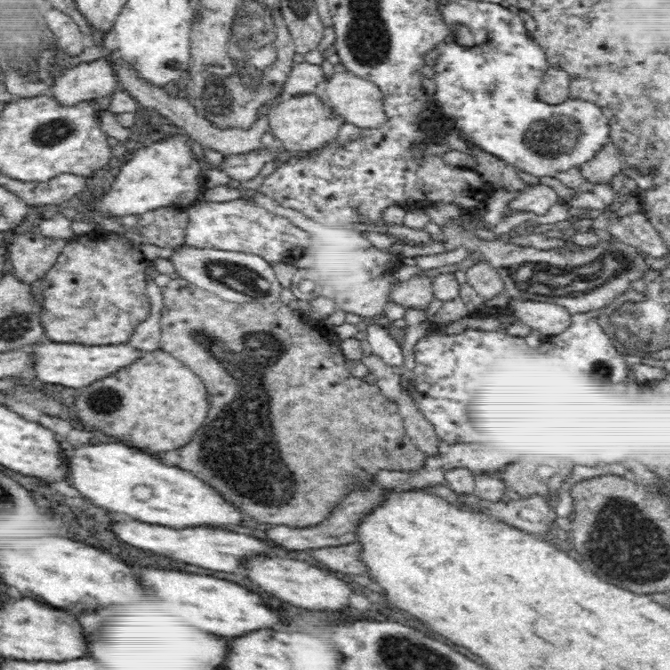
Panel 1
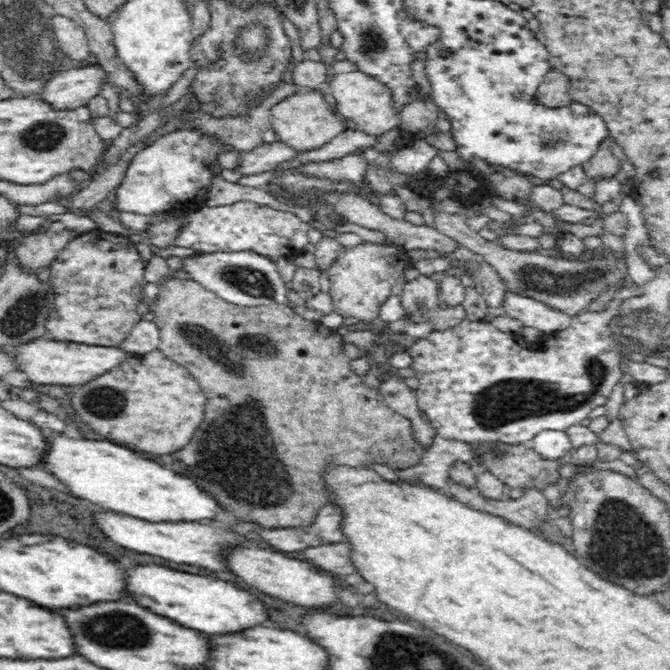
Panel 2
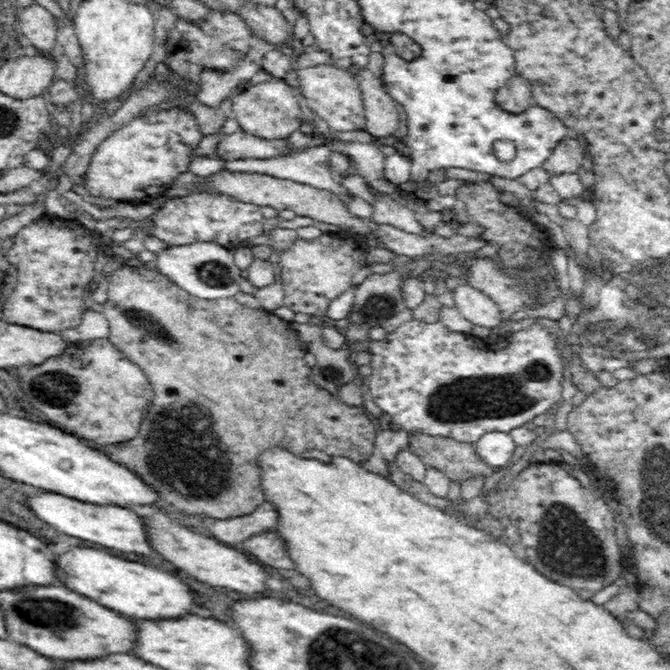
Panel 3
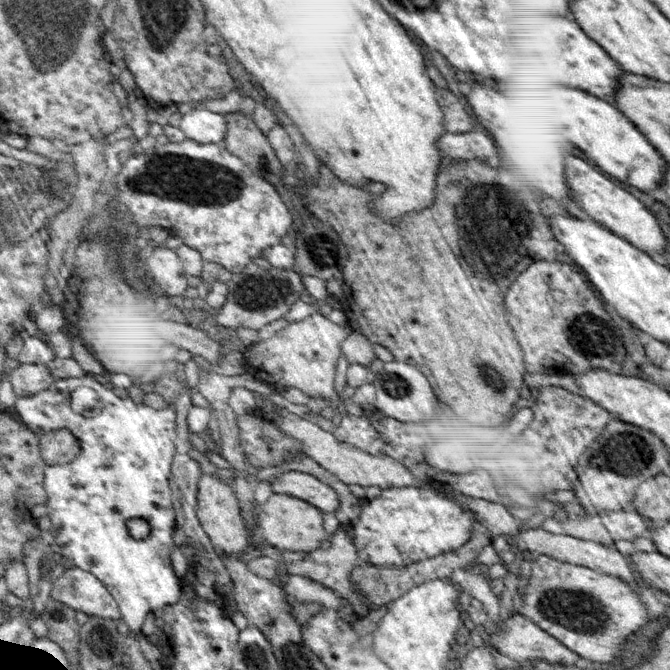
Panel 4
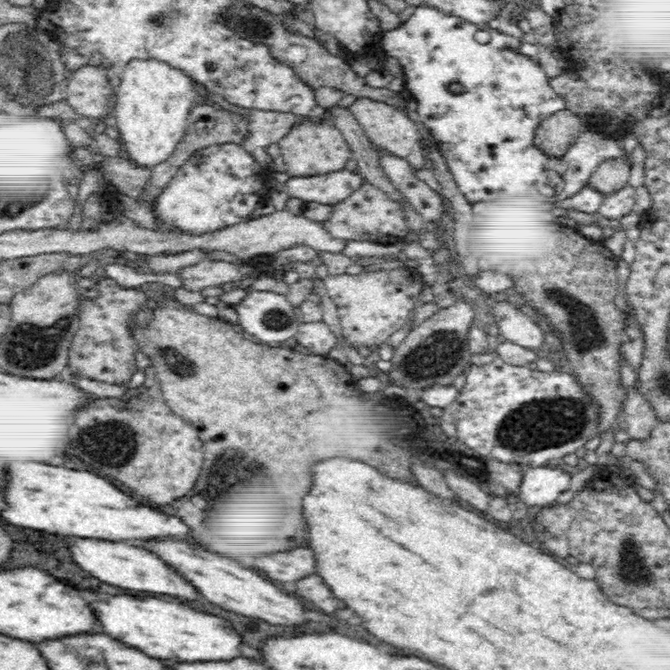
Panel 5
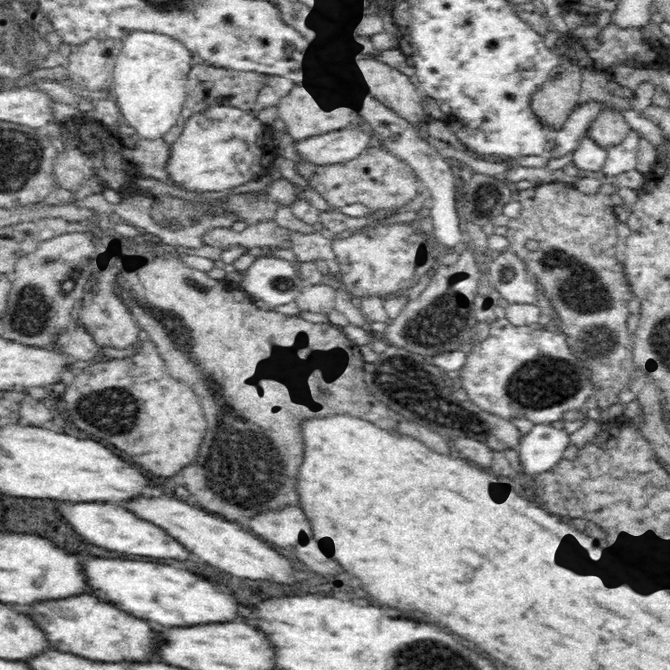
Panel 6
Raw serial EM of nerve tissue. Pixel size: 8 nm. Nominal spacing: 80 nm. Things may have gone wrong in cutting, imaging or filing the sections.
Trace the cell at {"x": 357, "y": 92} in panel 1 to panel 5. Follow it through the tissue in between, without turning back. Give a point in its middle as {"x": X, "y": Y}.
{"x": 388, "y": 128}

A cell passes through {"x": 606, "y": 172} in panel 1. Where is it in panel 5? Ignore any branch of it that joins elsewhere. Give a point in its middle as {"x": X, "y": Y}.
{"x": 610, "y": 175}

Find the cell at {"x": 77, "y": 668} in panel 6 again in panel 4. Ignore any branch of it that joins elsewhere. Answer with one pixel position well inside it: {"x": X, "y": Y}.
{"x": 644, "y": 41}

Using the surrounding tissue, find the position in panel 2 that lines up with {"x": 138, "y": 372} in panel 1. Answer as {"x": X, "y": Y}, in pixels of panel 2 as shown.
{"x": 138, "y": 372}

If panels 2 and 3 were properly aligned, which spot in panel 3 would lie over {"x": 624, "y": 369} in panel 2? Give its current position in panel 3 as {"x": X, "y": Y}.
{"x": 575, "y": 372}

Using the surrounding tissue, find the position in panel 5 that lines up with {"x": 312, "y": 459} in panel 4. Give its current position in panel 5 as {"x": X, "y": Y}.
{"x": 318, "y": 219}

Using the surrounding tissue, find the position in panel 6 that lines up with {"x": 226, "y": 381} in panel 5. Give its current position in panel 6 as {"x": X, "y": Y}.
{"x": 228, "y": 346}

